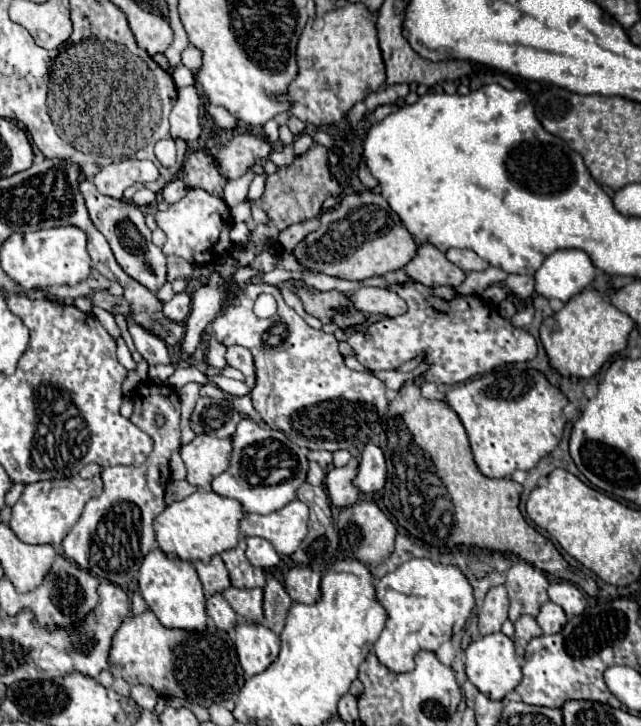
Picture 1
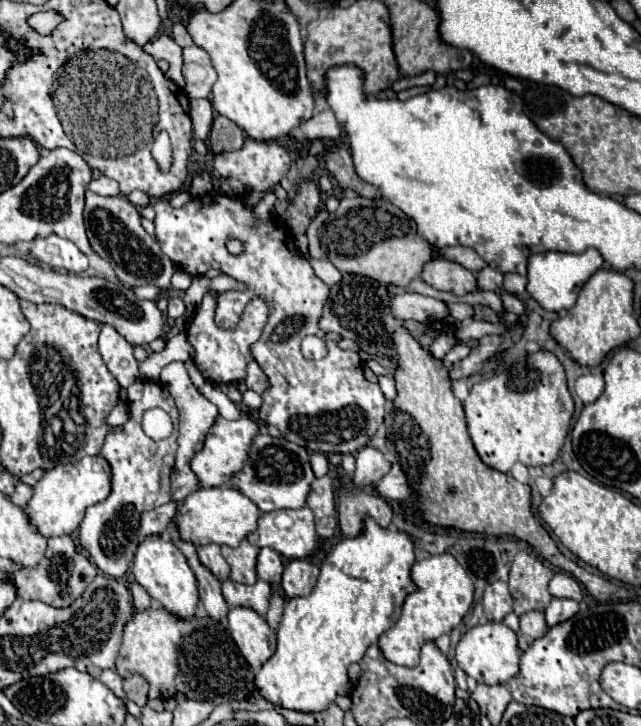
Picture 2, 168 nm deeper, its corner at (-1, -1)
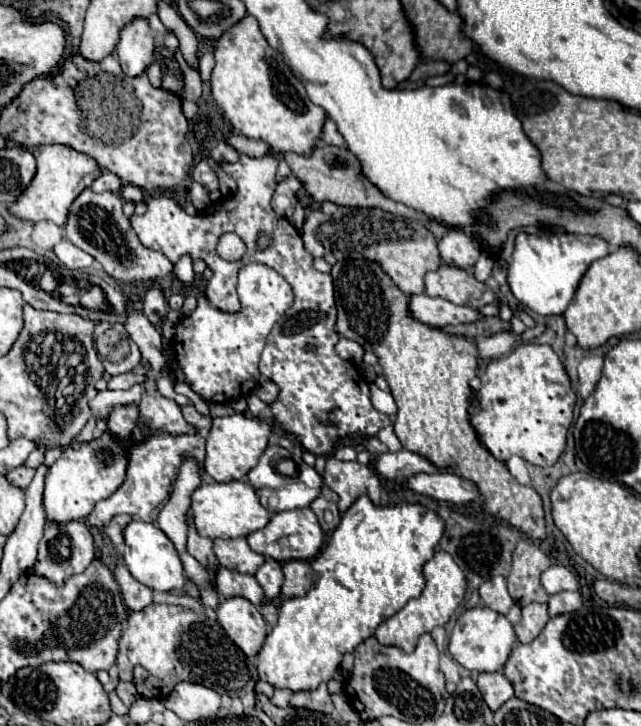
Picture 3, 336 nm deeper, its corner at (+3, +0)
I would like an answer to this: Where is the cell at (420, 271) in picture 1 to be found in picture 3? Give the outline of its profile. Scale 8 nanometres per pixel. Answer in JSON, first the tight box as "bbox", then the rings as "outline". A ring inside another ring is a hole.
{"bbox":[424,264,496,308],"outline":[[[444,264],[436,272],[428,272],[424,280],[428,296],[438,296],[452,304],[482,308],[496,300],[494,292],[486,284],[478,282],[472,274],[460,270],[458,266]]]}

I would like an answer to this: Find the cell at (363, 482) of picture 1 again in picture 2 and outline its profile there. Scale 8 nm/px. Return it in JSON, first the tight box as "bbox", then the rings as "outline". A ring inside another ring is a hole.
{"bbox":[374,463,412,501],"outline":[[[392,463],[390,471],[382,479],[378,479],[374,483],[374,489],[384,499],[392,499],[392,501],[404,501],[404,499],[412,497],[412,491],[408,487],[406,475],[402,473],[402,469],[400,469],[398,463]]]}

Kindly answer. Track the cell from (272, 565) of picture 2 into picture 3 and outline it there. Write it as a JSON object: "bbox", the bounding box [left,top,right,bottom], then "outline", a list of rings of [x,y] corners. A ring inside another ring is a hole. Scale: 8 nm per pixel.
{"bbox":[254,558,284,600],"outline":[[[268,558],[264,562],[264,566],[260,566],[260,570],[254,576],[256,576],[258,584],[262,586],[262,590],[264,590],[268,600],[274,600],[280,594],[280,586],[284,582],[284,574],[282,574],[280,562]]]}

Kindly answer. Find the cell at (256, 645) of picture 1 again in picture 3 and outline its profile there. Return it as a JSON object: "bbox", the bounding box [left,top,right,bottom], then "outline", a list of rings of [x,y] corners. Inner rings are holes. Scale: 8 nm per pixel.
{"bbox":[216,596,268,658],"outline":[[[242,596],[222,598],[216,616],[224,632],[240,646],[240,650],[244,650],[248,658],[254,658],[268,634],[268,624],[258,608]]]}

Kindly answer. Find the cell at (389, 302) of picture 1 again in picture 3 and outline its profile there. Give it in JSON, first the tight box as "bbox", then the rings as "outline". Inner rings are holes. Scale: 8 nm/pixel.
{"bbox":[410,294,482,326],"outline":[[[426,294],[410,296],[412,316],[430,326],[448,326],[448,324],[466,324],[476,322],[482,314],[468,306],[456,306],[444,298],[430,298]]]}

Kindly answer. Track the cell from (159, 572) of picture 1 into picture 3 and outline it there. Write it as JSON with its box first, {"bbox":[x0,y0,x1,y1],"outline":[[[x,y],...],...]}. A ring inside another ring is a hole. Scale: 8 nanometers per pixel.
{"bbox":[122,520,186,592],"outline":[[[132,520],[124,528],[124,554],[122,556],[124,556],[124,562],[128,564],[130,574],[152,590],[170,592],[174,588],[184,586],[184,582],[186,582],[184,566],[182,566],[182,560],[174,548],[172,540],[154,524],[148,524],[144,520]]]}

